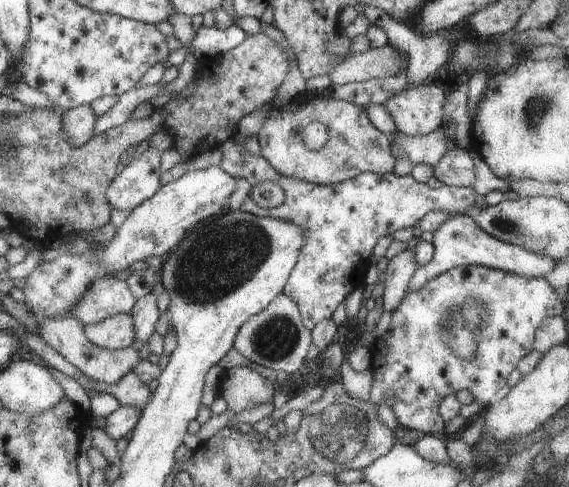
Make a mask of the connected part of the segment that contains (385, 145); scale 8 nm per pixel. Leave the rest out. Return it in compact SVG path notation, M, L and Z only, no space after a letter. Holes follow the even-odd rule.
M314 95L308 103L300 104L297 100L294 100L278 108L271 107L270 114L266 117L257 135L259 137L261 154L271 163L275 170L278 170L286 177L293 177L311 184L321 186L334 185L356 177L362 172L384 175L395 170L396 157L391 150L392 139L370 122L364 106L357 106L355 103L346 100ZM310 123L320 123L320 125L328 127L330 139L320 149L310 149L310 152L308 152L303 147L304 139L302 139L302 133L306 131L306 127Z

